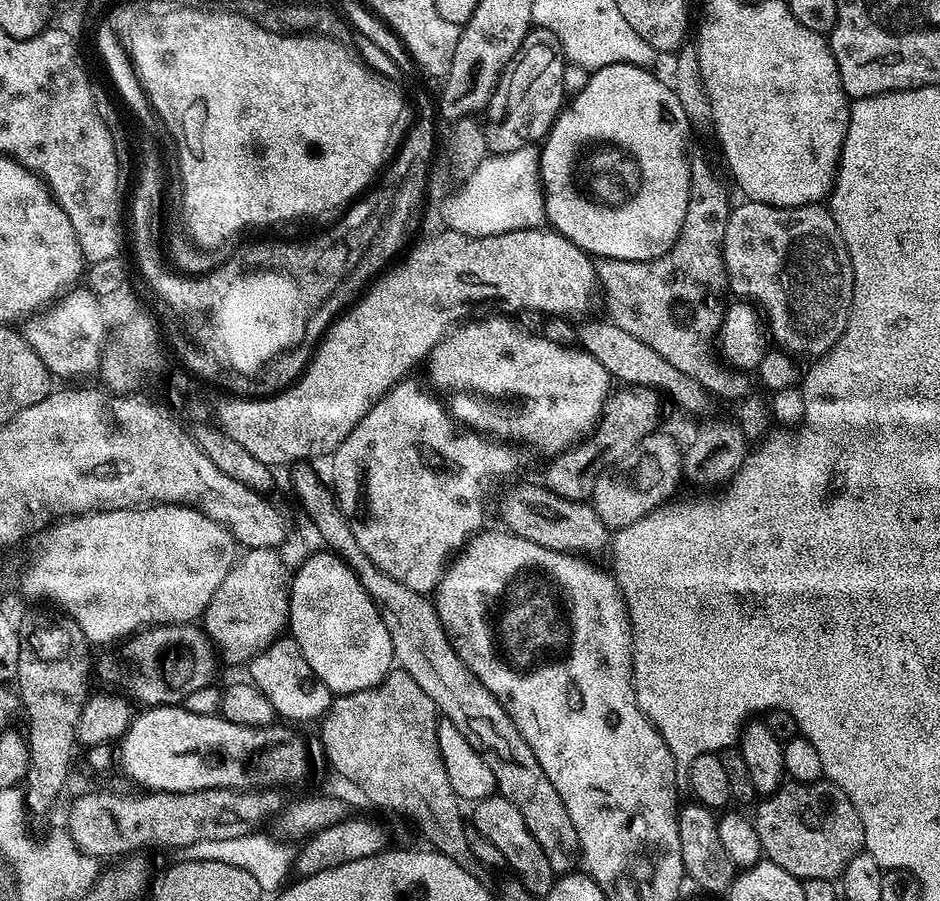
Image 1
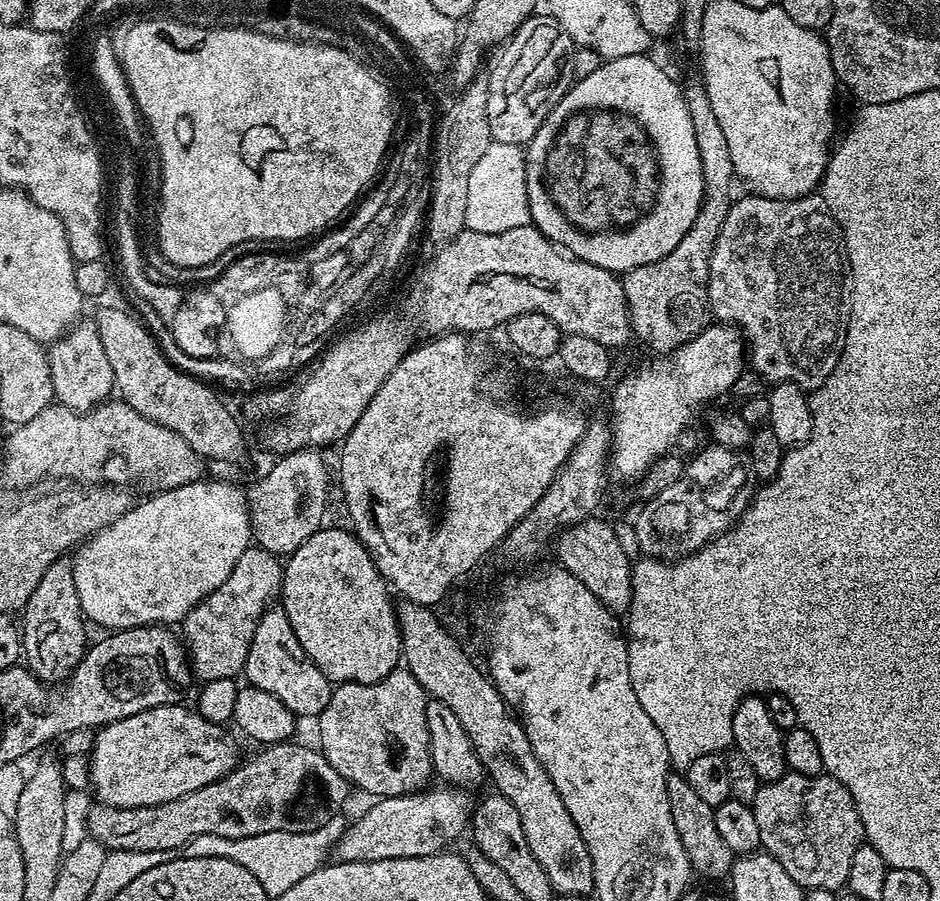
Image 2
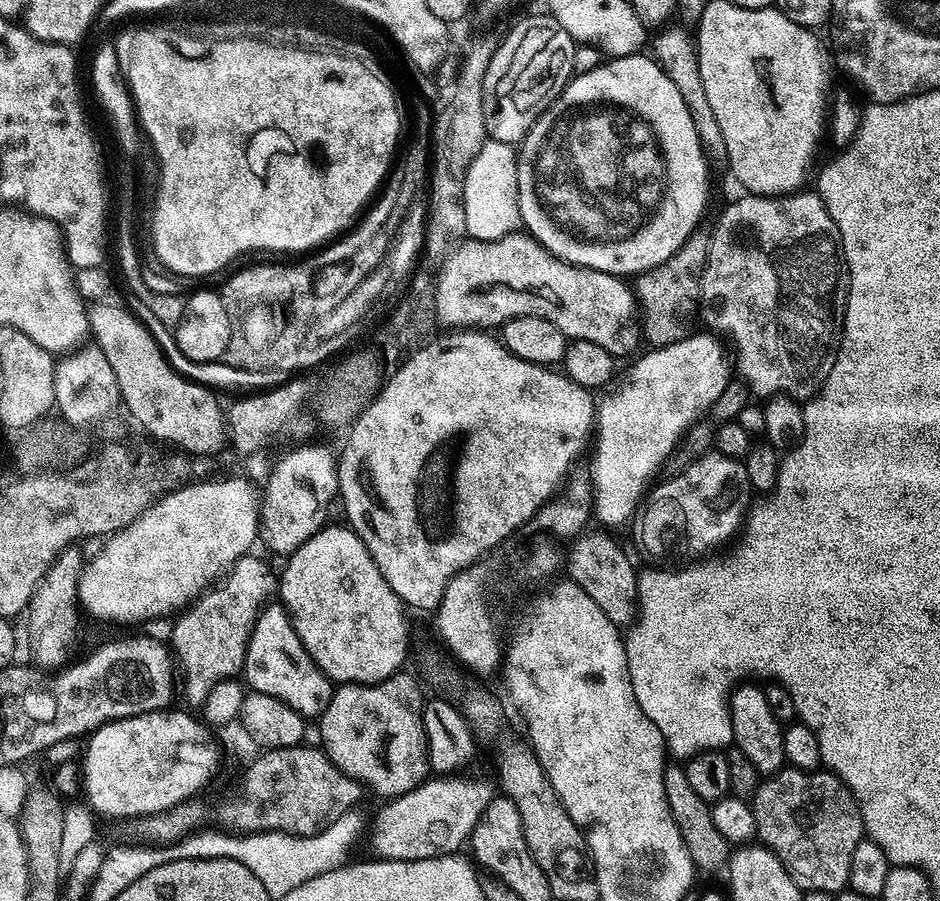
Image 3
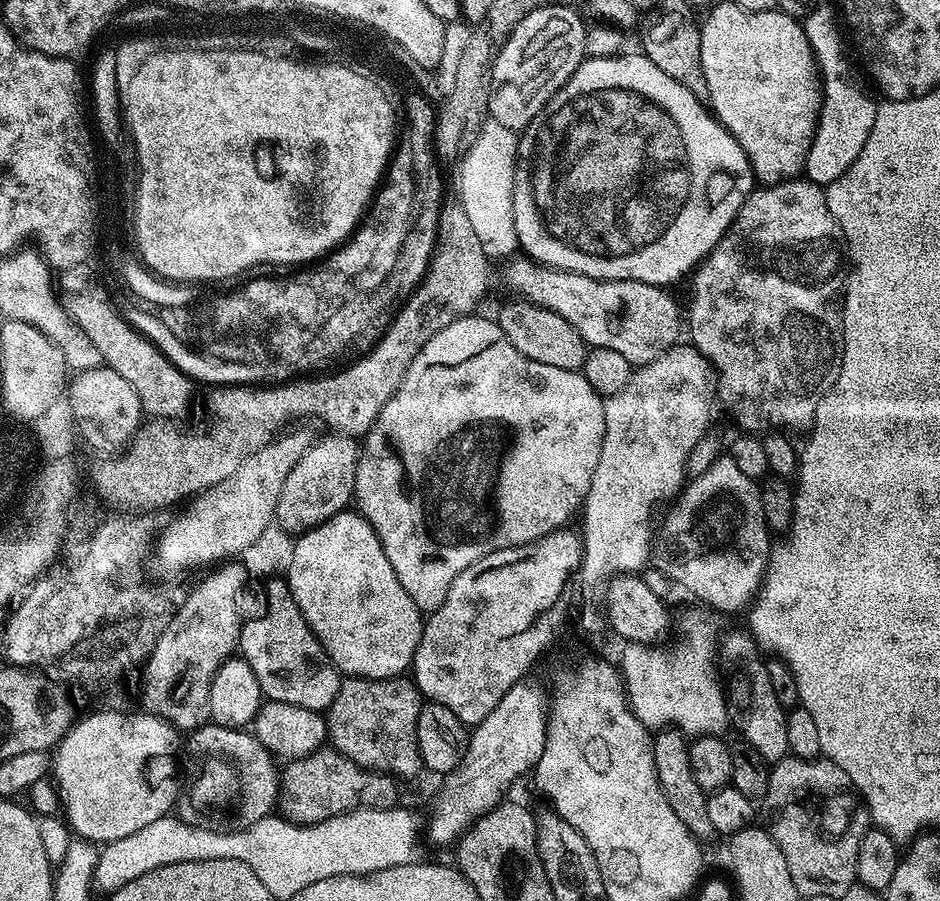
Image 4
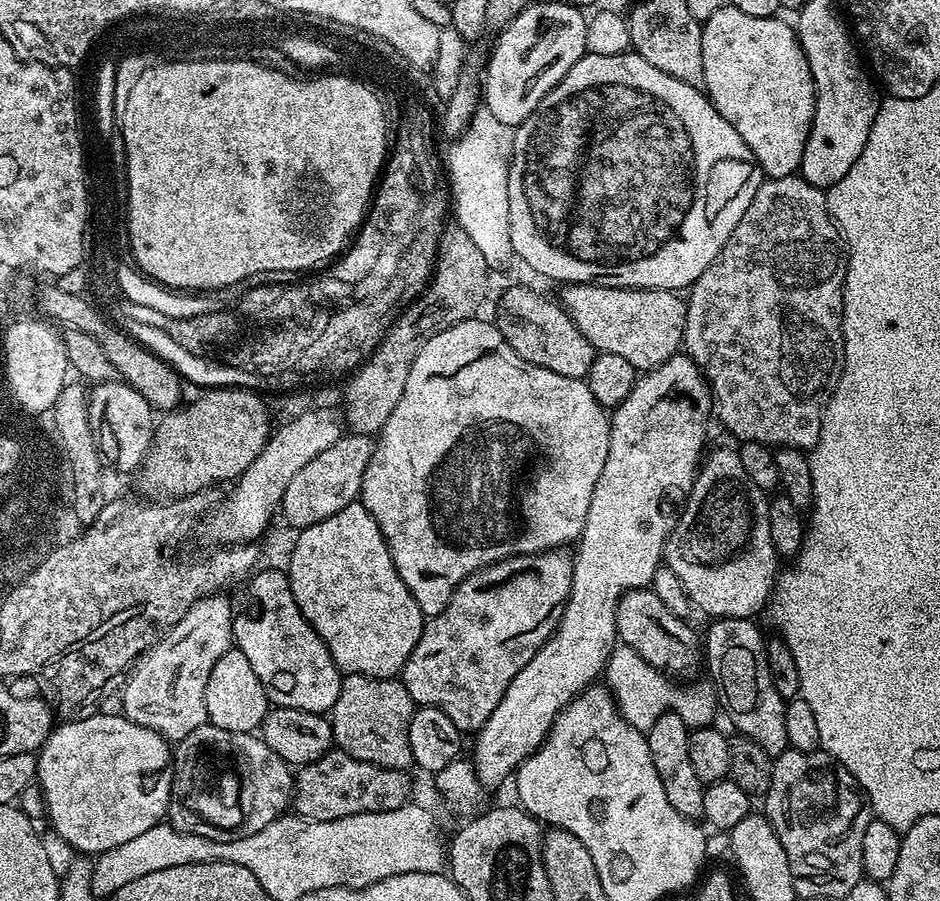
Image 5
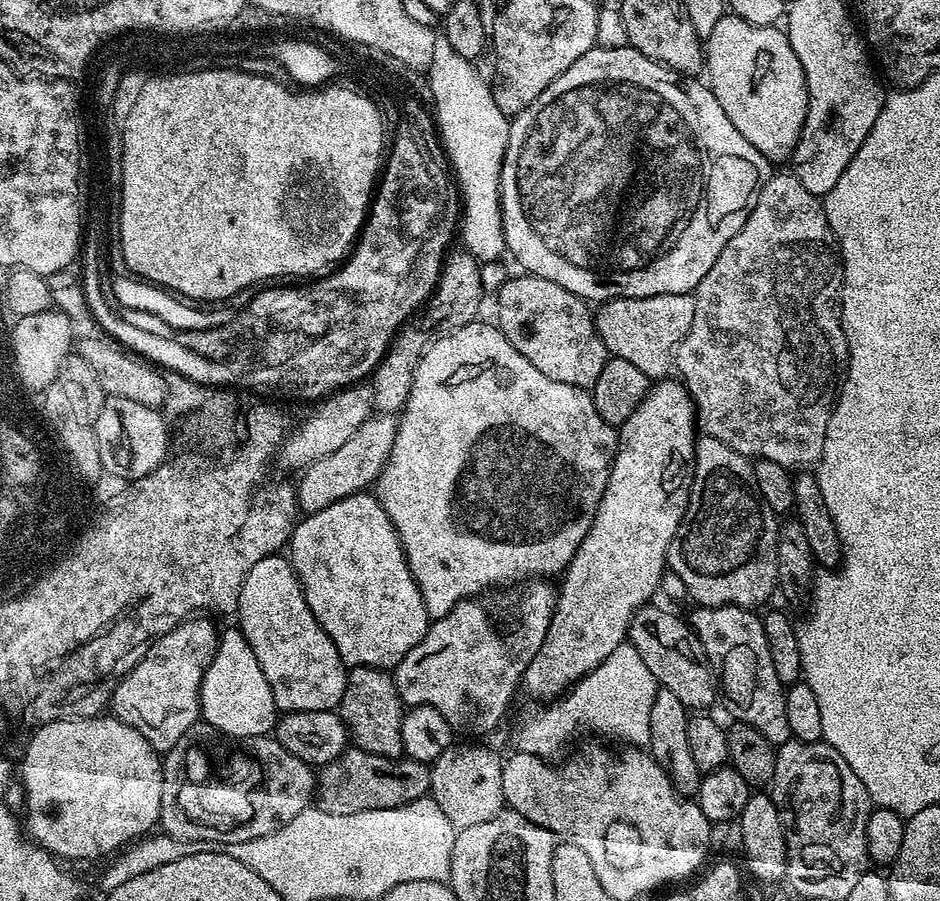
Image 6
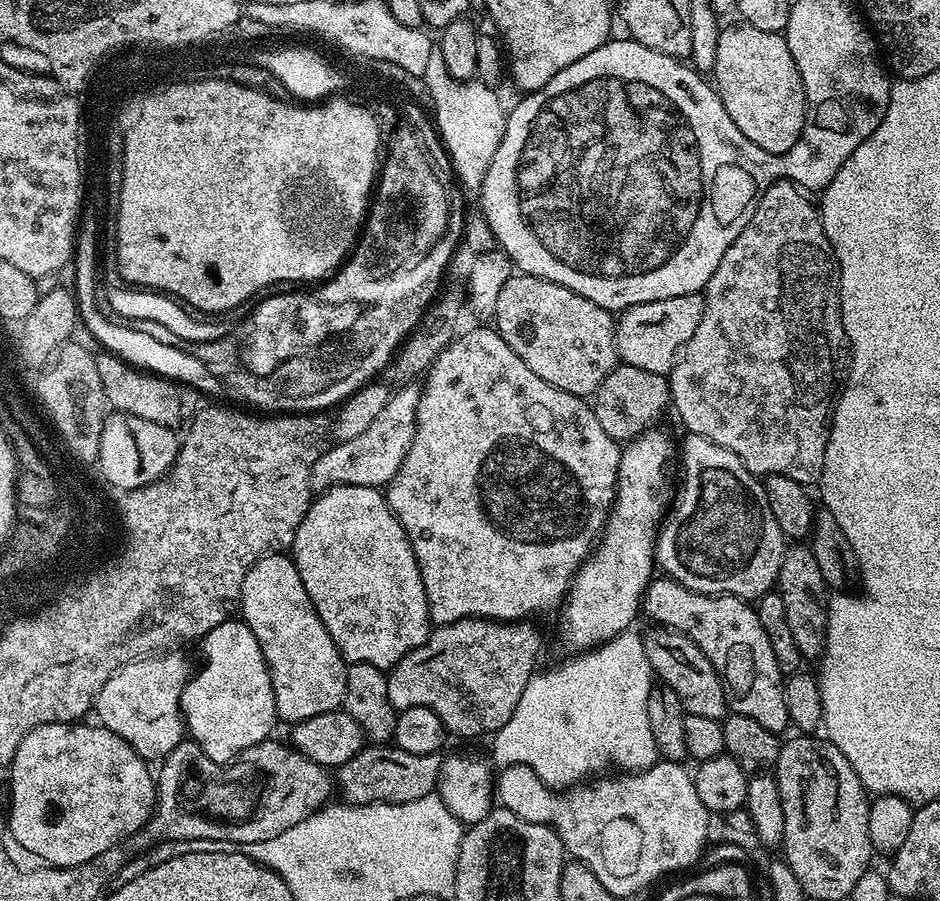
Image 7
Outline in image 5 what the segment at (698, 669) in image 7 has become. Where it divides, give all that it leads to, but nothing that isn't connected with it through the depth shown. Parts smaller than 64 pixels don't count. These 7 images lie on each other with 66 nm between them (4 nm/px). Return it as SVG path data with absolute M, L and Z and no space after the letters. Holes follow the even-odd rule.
M651 587L630 588L620 596L616 607L616 634L619 643L625 648L632 648L647 664L653 664L665 674L688 672L702 660L702 640L684 620L679 620L668 609L668 604L652 592Z

